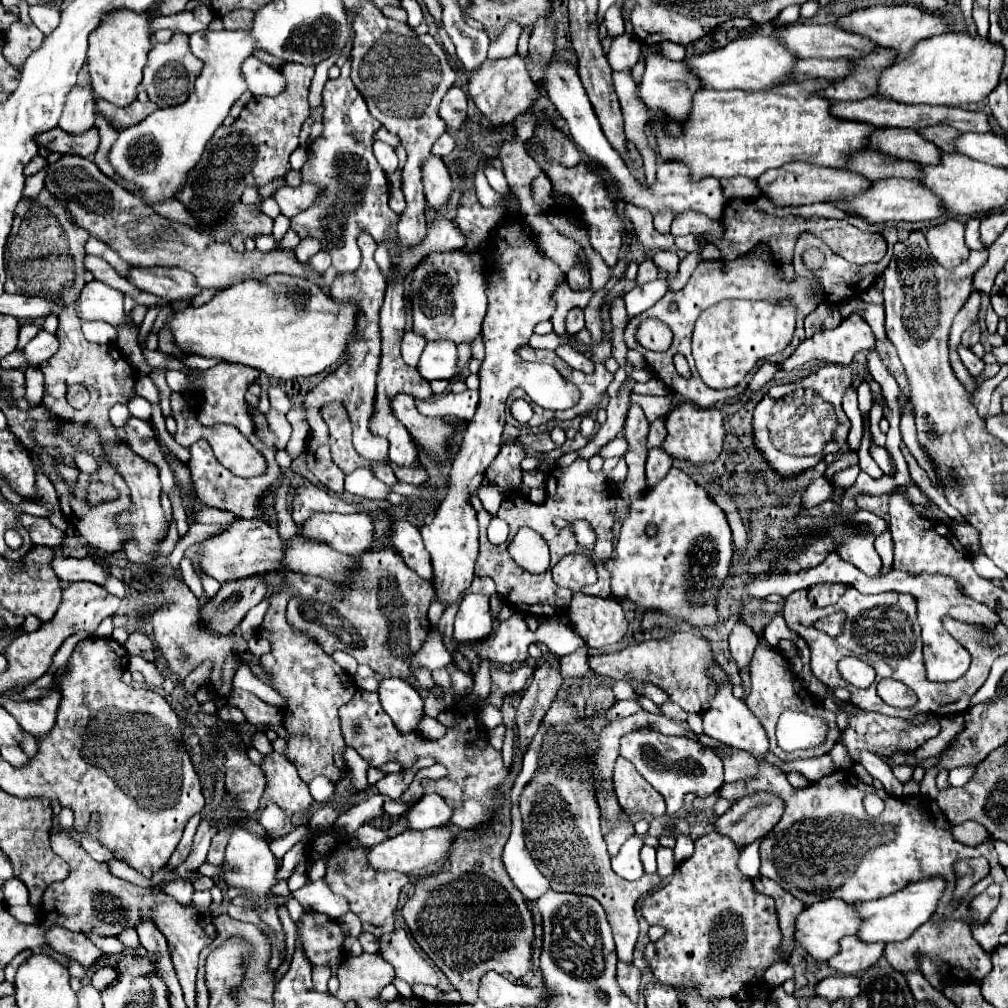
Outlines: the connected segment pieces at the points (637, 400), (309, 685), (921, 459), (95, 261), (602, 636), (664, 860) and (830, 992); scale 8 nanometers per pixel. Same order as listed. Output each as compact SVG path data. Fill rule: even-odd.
M632 393L629 404L638 404L646 414L647 420L652 423L660 417L665 417L672 405L666 396L649 396Z
M284 588L276 598L272 598L264 622L258 628L260 634L270 640L272 650L260 658L260 664L266 672L270 672L272 688L288 700L284 714L284 726L290 732L286 754L294 762L300 778L310 782L314 776L322 774L338 784L348 776L348 768L342 756L346 744L340 732L338 708L350 702L356 686L318 642L288 624L286 606L294 594L294 588Z
M906 406L906 412L902 416L902 422L900 422L900 430L902 430L902 440L906 442L910 454L916 458L916 462L922 466L927 472L930 480L933 484L937 485L937 476L934 472L934 465L932 460L928 460L928 456L922 452L918 440L916 440L916 428L914 428L914 414L910 410L910 406Z
M86 256L84 266L86 266L86 270L90 270L94 274L96 280L102 280L104 284L114 286L114 288L118 288L118 290L122 290L126 294L126 288L130 284L122 276L118 276L116 270L108 262L104 262L102 258L96 258L96 256Z
M574 594L566 614L570 618L572 630L588 640L590 648L616 644L628 630L628 622L616 598Z
M660 845L656 851L658 874L660 874L662 878L672 876L672 872L674 872L674 868L676 868L676 862L674 862L674 850Z
M830 976L816 986L816 996L838 1000L838 998L854 998L860 992L860 978L858 976Z

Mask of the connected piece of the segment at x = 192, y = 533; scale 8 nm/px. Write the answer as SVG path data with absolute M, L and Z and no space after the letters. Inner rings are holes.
M193 522L189 525L189 530L186 535L179 540L174 548L174 551L168 556L168 564L171 566L179 565L182 557L184 556L185 550L196 542L200 543L202 540L218 534L222 531L224 526L219 524L202 524Z

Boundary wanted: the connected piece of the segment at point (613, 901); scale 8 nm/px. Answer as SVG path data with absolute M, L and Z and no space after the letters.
M562 732L556 736L552 746L556 760L538 766L534 778L520 794L524 842L538 870L550 880L552 890L598 898L608 914L618 958L632 964L638 938L638 900L642 894L654 890L662 878L658 874L644 874L640 880L628 882L612 870L610 854L600 832L600 810L590 774L590 754L586 750L586 738L580 734Z

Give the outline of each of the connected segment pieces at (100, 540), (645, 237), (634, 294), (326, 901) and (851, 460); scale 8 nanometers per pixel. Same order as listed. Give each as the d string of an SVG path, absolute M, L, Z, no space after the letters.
M102 464L98 468L98 474L92 474L90 476L92 482L106 482L110 486L114 486L118 490L118 498L112 500L112 502L102 502L102 504L96 504L96 506L90 506L86 502L86 496L88 496L88 488L86 492L82 492L82 496L78 494L78 490L74 490L74 494L66 494L68 496L68 502L72 506L72 512L76 516L78 522L74 522L74 528L80 532L80 536L86 540L86 544L90 548L96 548L96 550L102 550L106 554L112 554L112 552L118 552L122 548L122 534L118 534L118 530L114 530L114 514L118 514L118 510L126 508L130 504L130 490L126 486L126 482L122 478L118 478L118 474L114 474L114 470L110 470L110 466Z
M624 204L624 216L632 222L636 240L642 246L646 246L648 250L668 250L674 246L674 236L672 234L660 234L652 226L652 218L650 218L650 214L646 214L646 210L638 210L636 206Z
M654 286L634 287L631 291L625 294L625 305L628 313L628 322L642 314L644 310L648 310L650 306L654 306L658 302L658 298L654 298Z
M316 880L314 884L302 886L300 890L294 892L294 898L298 898L298 902L304 906L304 910L322 912L322 914L328 914L330 918L338 918L350 910L346 898L336 896L328 888L326 880Z
M846 450L844 454L840 454L828 468L826 468L826 472L824 472L824 476L830 480L836 472L842 472L842 470L846 470L846 468L850 468L850 466L854 466L854 464L858 464L858 452L852 452L852 450Z

